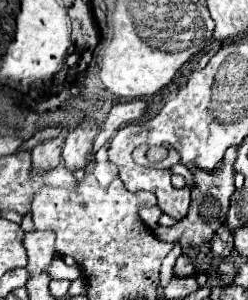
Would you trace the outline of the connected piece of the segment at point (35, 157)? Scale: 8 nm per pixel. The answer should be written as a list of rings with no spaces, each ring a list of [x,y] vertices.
[[[64,135],[36,145],[32,149],[32,173],[44,173],[44,171],[50,171],[50,169],[58,167],[60,153],[62,153],[62,143],[64,143]]]

